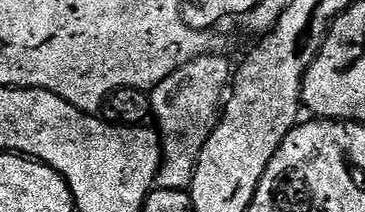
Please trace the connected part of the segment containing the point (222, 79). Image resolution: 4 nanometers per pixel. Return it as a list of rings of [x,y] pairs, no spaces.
[[[223,53],[203,54],[170,72],[162,84],[152,87],[151,117],[156,118],[159,137],[162,139],[160,167],[155,185],[162,190],[187,191],[198,164],[198,156],[220,121],[222,103],[234,77],[233,63],[223,58]]]

